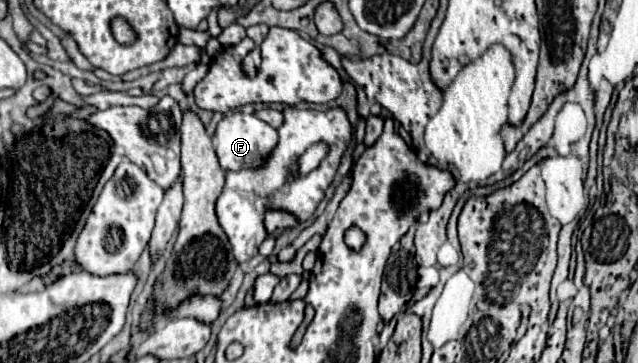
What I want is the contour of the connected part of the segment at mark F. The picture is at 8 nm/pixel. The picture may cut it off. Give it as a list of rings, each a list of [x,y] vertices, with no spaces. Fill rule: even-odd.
[[[234,112],[232,116],[224,116],[222,122],[216,128],[216,134],[212,138],[216,156],[220,160],[222,170],[242,170],[242,168],[260,168],[264,160],[272,154],[274,146],[278,144],[278,132],[260,120],[254,114],[244,114],[244,112]]]

